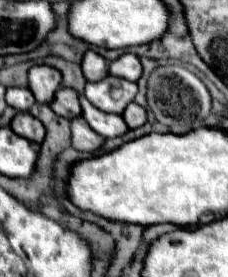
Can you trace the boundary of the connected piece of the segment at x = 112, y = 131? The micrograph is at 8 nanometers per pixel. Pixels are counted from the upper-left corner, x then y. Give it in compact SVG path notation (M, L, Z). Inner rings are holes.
M80 97L80 103L82 103L82 117L102 137L106 137L106 139L120 137L120 135L124 135L128 131L128 125L126 125L126 121L124 121L122 115L104 113L104 111L96 109L92 103L88 103L86 97Z

